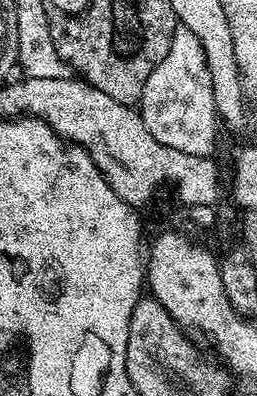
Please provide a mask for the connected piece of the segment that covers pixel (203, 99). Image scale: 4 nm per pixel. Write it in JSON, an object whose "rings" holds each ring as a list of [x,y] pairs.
{"rings":[[[177,27],[170,50],[166,50],[166,58],[154,66],[142,90],[138,111],[142,122],[146,122],[146,130],[150,130],[162,146],[195,156],[212,156],[215,153],[218,113],[214,86],[202,42],[198,42],[198,34],[194,34],[194,30]]]}

